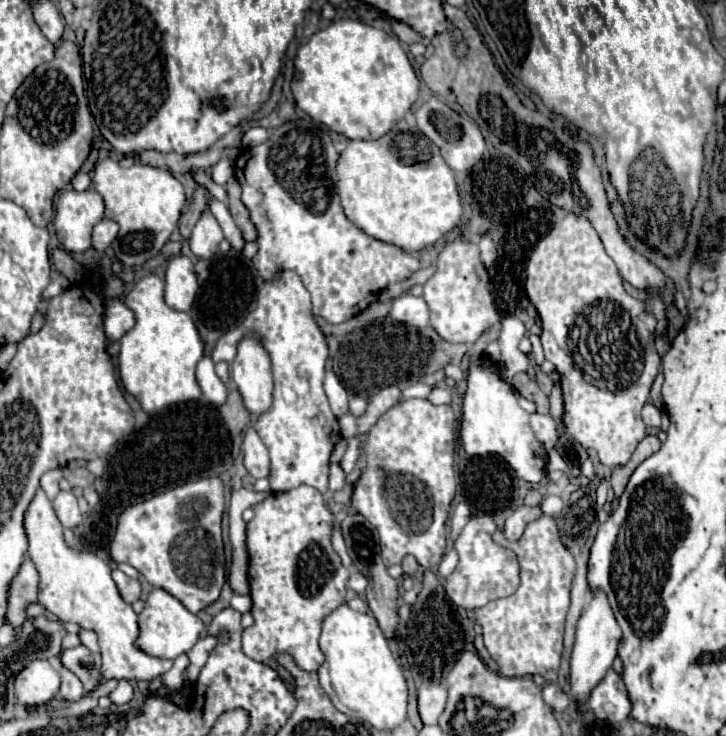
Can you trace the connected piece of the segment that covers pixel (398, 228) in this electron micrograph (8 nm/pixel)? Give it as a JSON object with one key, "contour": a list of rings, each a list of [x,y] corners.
{"contour":[[[394,127],[378,141],[350,141],[340,153],[336,173],[346,217],[366,235],[404,251],[420,251],[434,245],[462,217],[454,173],[432,141],[416,129],[400,133]]]}

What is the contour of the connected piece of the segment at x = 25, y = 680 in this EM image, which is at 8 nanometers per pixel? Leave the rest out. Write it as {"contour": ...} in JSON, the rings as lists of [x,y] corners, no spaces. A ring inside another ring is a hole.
{"contour":[[[32,661],[18,673],[14,685],[22,707],[44,707],[60,689],[60,673],[50,661]]]}

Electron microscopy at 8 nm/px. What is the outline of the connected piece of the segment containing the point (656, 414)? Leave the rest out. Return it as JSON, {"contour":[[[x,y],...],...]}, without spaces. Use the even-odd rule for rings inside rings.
{"contour":[[[648,401],[644,407],[642,407],[642,419],[648,427],[658,427],[660,425],[660,409],[654,407],[652,401]]]}

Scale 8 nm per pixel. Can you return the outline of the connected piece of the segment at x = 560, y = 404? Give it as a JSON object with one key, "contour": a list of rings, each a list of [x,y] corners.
{"contour":[[[554,385],[552,395],[550,395],[550,415],[556,423],[560,423],[562,415],[564,415],[564,401],[562,401],[562,391],[558,385]]]}

